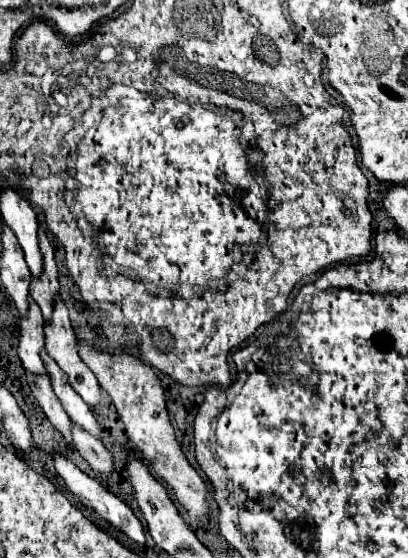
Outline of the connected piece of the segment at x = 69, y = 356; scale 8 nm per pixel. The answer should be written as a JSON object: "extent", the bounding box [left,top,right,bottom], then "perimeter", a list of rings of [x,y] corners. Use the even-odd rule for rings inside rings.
{"extent":[44,297,100,403],"perimeter":[[[60,297],[54,299],[52,317],[44,323],[46,351],[60,365],[60,369],[68,375],[74,391],[88,403],[100,403],[100,385],[94,373],[86,367],[86,363],[78,357],[76,335],[72,331],[68,309]]]}

